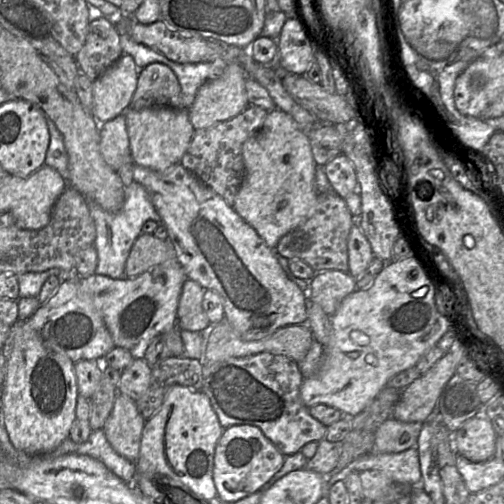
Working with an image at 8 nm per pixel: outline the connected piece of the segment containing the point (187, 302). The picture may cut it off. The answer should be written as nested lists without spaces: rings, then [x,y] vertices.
[[[187,279],[184,282],[177,309],[176,326],[179,330],[202,332],[213,326],[202,306],[206,290],[196,281]]]

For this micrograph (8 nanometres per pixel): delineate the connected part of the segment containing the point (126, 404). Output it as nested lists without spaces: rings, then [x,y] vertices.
[[[118,394],[103,431],[112,448],[121,456],[136,463],[145,419],[136,403],[124,394]]]

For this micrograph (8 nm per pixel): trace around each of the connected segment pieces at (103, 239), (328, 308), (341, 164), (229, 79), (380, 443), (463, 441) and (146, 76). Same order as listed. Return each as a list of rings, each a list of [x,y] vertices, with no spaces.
[[[136,181],[125,187],[125,201],[122,208],[115,213],[105,211],[97,203],[89,202],[91,216],[96,227],[96,237],[93,246],[97,250],[98,262],[96,275],[104,275],[113,279],[126,277],[126,260],[136,238],[142,233],[143,224],[152,219],[160,224],[162,219],[155,209],[150,194],[146,188]]]
[[[325,270],[309,282],[308,299],[321,306],[330,317],[341,301],[356,290],[356,279],[348,272]]]
[[[339,154],[323,166],[323,170],[335,192],[345,199],[357,191],[358,181],[352,161],[344,154]]]
[[[229,63],[222,74],[205,82],[188,109],[195,130],[230,120],[249,105],[245,88],[248,74],[238,63]]]
[[[388,419],[376,431],[370,454],[400,453],[416,447],[422,429],[421,422],[401,422]]]
[[[482,413],[467,420],[453,432],[453,445],[458,455],[474,463],[494,457],[496,433],[490,420]]]
[[[154,62],[141,69],[130,108],[140,110],[151,106],[184,109],[181,86],[167,65]]]

